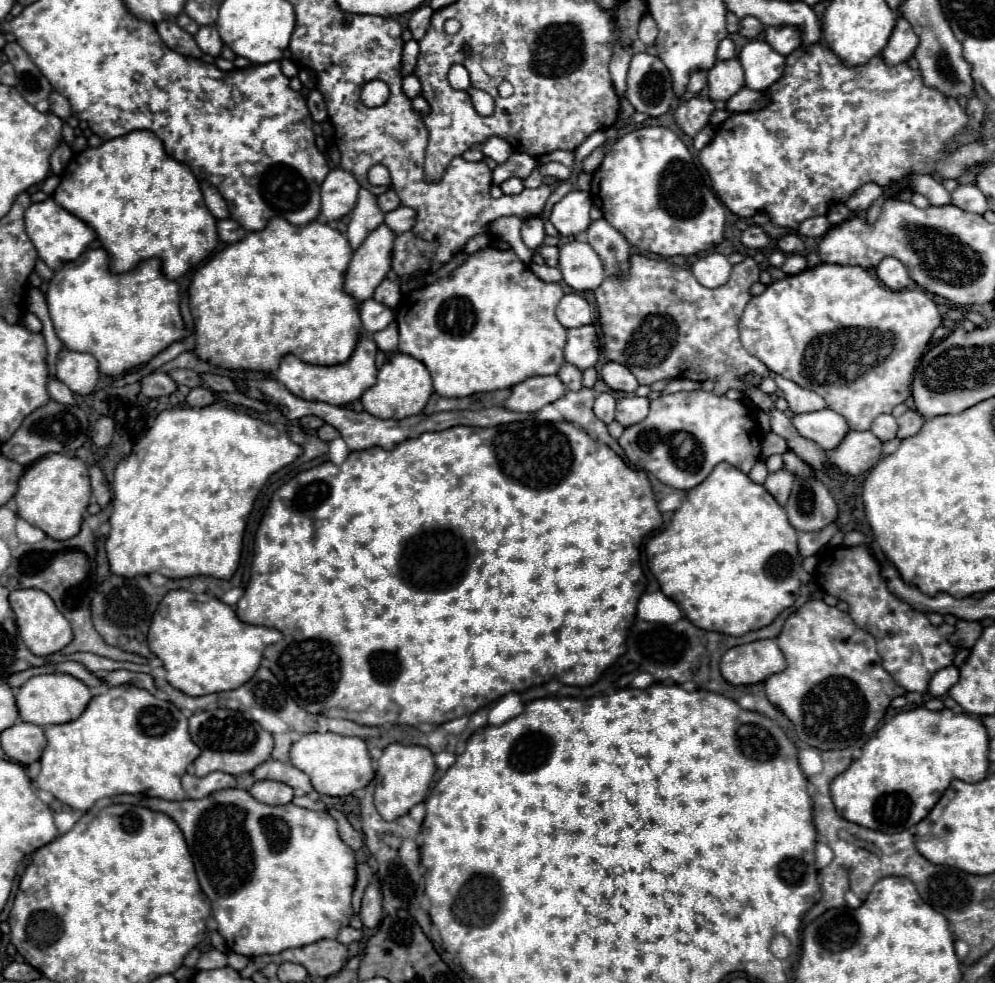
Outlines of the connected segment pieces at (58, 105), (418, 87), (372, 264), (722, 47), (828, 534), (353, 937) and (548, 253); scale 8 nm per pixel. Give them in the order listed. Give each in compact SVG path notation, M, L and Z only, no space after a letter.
M52 92L50 94L50 112L62 120L68 120L70 118L70 102L62 94Z
M414 74L404 76L402 88L404 88L404 94L406 94L408 98L416 98L416 96L422 92L422 84L420 84L420 80L418 80Z
M380 224L354 252L346 272L346 292L358 302L368 300L376 286L386 278L394 238L396 234L386 224Z
M724 38L718 44L718 60L730 60L730 58L736 58L736 48L730 38Z
M832 522L830 526L826 526L826 530L818 530L814 534L810 532L798 532L798 548L802 556L814 556L818 554L828 542L830 538L836 534L838 526Z
M346 926L346 928L342 928L342 930L340 930L340 934L338 934L338 940L340 940L342 944L350 944L350 942L362 940L362 936L364 936L364 932L362 932L362 930L354 930L354 928Z
M542 244L538 248L538 252L540 252L540 256L544 258L544 262L548 266L558 266L558 246L546 246L546 244Z

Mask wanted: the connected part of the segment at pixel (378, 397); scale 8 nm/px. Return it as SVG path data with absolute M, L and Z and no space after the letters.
M396 352L396 354L390 354L386 364L380 368L376 384L364 392L362 406L372 416L398 418L400 420L406 416L420 414L424 410L430 394L432 394L432 378L430 378L426 366L408 354Z

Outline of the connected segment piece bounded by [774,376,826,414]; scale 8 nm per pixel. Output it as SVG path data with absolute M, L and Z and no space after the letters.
M774 376L774 382L784 392L784 398L786 398L786 402L788 402L788 406L790 406L790 410L794 414L816 412L816 410L824 410L826 408L826 402L824 402L822 396L818 396L816 392L800 388L792 380L786 380L782 376Z

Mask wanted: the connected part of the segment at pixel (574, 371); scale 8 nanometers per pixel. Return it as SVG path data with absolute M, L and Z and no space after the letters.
M568 362L560 368L558 378L568 386L568 390L580 390L582 388L582 372Z

